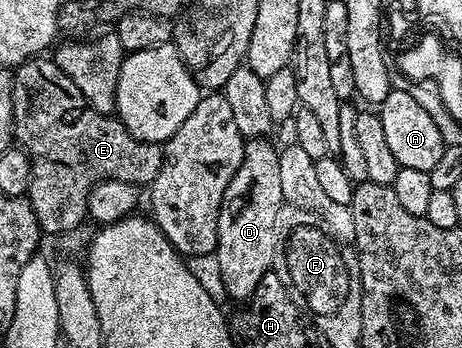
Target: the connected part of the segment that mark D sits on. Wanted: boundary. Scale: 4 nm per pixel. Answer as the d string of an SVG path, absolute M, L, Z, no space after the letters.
M251 138L246 141L243 164L231 176L223 204L217 217L217 249L219 272L223 272L223 288L230 299L248 300L259 288L259 280L274 269L277 260L277 217L283 205L283 188L279 188L279 150L269 140Z

